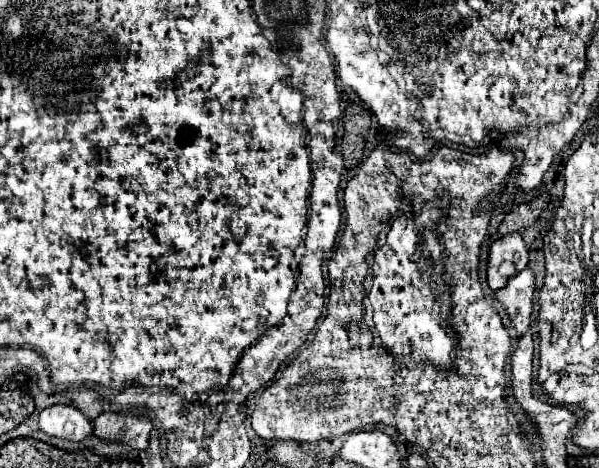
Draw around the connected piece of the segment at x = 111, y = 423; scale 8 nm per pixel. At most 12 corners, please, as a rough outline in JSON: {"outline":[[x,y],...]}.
{"outline":[[103,412],[93,420],[101,440],[147,450],[147,418]]}

